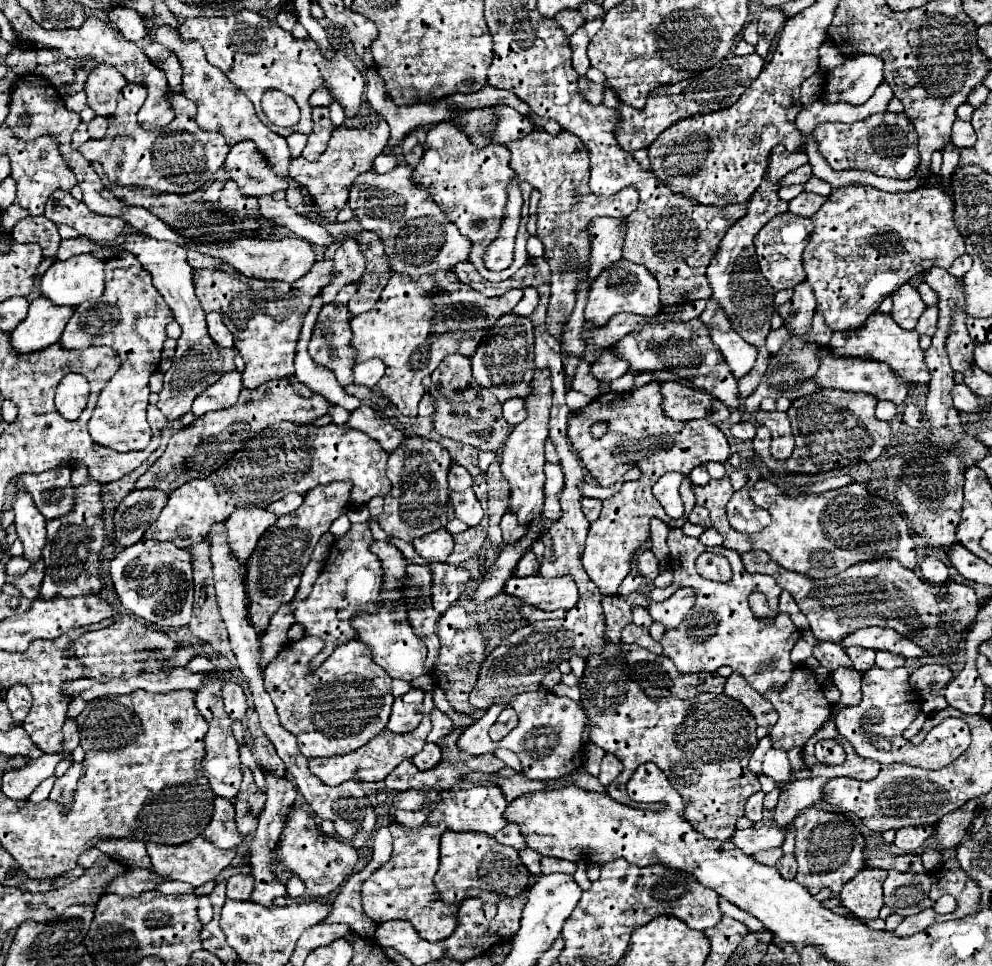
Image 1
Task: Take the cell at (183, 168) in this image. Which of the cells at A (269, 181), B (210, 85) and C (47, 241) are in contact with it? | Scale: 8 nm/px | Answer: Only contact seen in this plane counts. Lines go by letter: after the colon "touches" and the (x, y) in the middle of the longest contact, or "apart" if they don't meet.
A: touches (225, 156)
B: touches (197, 122)
C: apart

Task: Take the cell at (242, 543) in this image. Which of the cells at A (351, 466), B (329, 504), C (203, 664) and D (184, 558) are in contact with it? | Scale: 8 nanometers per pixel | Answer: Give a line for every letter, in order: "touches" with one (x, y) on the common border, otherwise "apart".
A: touches (244, 507)
B: touches (257, 542)
C: apart
D: apart

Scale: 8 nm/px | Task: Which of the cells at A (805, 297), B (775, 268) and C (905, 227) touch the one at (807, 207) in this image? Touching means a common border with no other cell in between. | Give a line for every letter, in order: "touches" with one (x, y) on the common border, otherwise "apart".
A: apart
B: touches (798, 215)
C: touches (820, 207)

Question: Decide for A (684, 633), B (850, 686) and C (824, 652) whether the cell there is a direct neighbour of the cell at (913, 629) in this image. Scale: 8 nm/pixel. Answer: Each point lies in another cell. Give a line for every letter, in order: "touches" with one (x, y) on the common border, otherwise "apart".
A: touches (760, 573)
B: apart
C: touches (828, 641)

